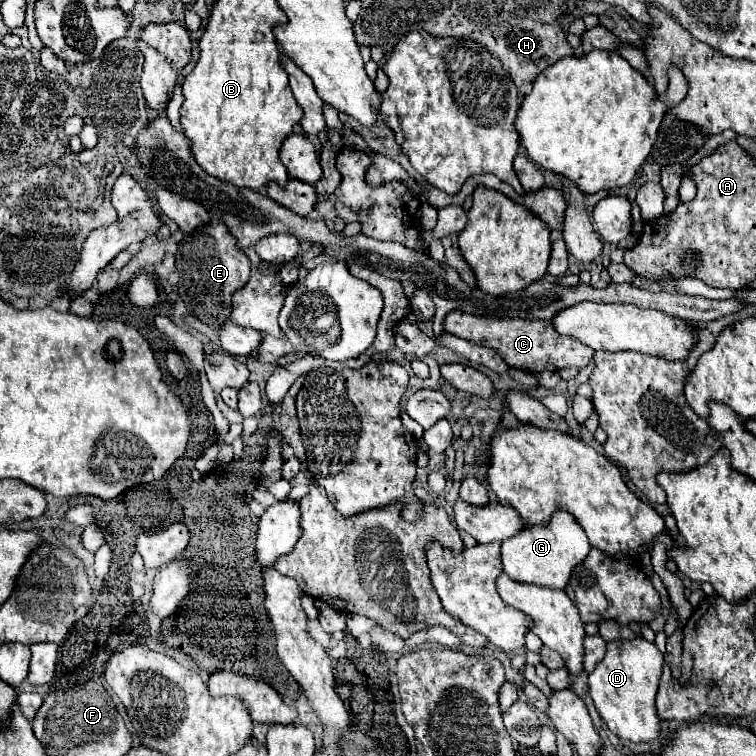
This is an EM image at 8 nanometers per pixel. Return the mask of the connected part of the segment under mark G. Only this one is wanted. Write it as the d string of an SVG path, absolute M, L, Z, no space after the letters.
M558 509L548 523L524 527L518 535L502 541L502 565L508 577L514 581L564 589L572 569L588 555L588 551L590 545L580 523L566 513L566 509Z

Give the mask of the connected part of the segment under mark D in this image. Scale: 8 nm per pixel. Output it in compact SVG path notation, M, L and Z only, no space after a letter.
M634 637L630 641L614 641L606 643L606 655L596 665L596 669L588 677L590 697L612 733L620 739L628 739L634 743L654 741L660 735L660 719L656 717L656 691L662 675L664 655L658 647L644 637Z

